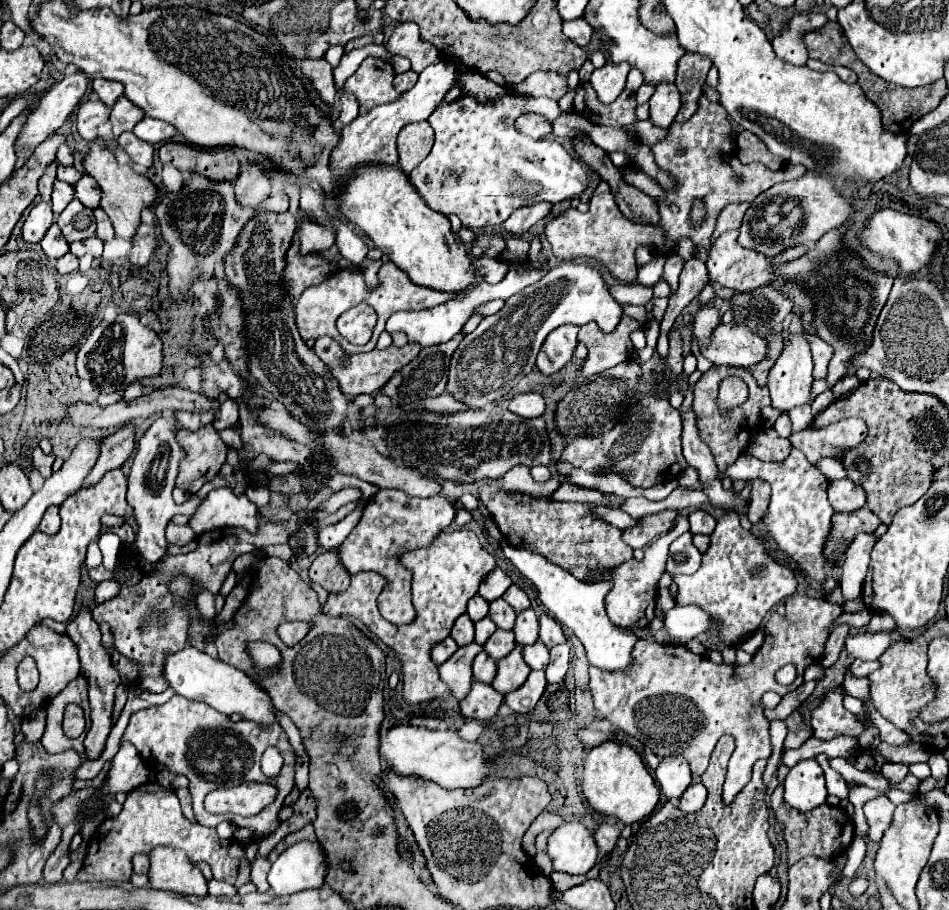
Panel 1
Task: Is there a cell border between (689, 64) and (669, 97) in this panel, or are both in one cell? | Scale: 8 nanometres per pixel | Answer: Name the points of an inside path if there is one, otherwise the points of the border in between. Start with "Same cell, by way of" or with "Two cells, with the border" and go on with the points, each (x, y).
Two cells, with the border (675, 83), (675, 86), (679, 89), (681, 95), (681, 107), (679, 113), (677, 114), (677, 117), (675, 118), (675, 121)

